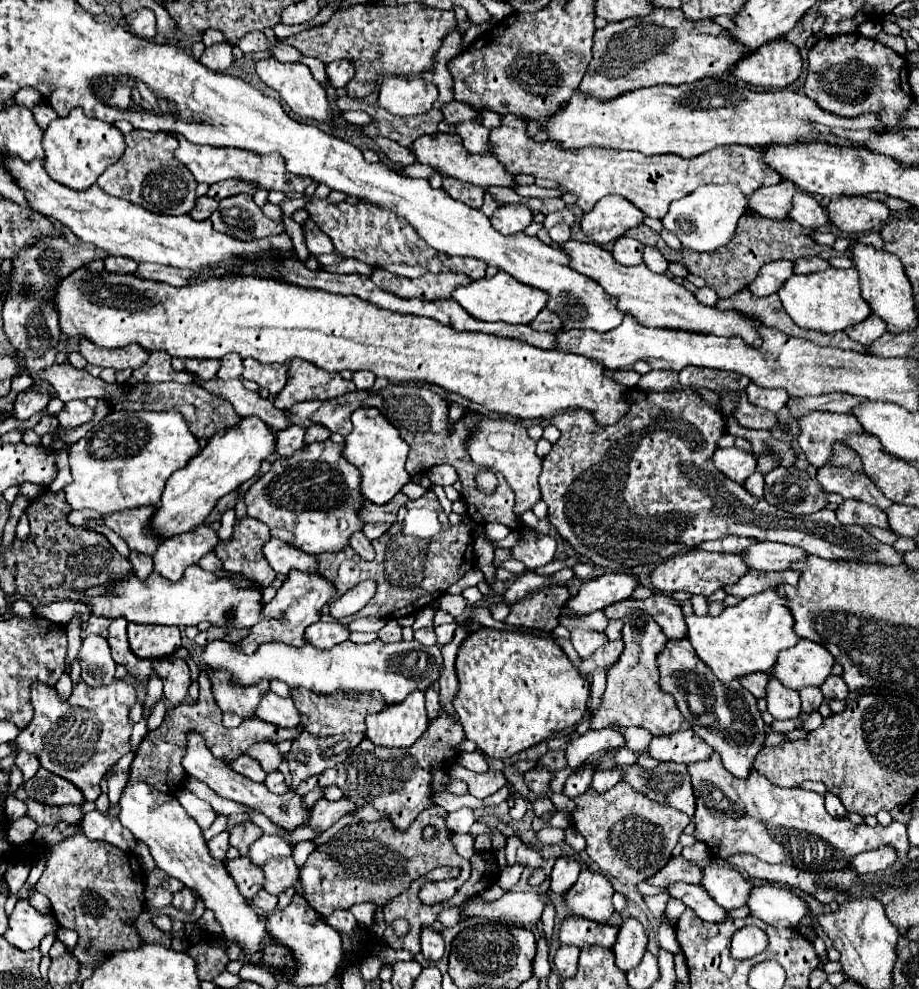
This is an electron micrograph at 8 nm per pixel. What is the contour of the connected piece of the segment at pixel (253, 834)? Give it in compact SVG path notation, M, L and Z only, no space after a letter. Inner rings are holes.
M247 822L237 825L231 829L231 845L239 849L239 853L243 857L249 855L249 845L253 841L257 841L257 837L261 837L263 831L257 825Z

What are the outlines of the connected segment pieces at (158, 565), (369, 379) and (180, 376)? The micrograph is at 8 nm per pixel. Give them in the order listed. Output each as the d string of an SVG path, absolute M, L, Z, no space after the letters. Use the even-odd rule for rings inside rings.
M199 525L189 533L165 539L153 555L155 571L163 577L177 581L183 577L187 565L195 565L205 553L217 545L219 537L209 525Z
M357 371L353 373L353 383L357 385L357 389L371 389L373 383L375 383L375 375L369 373L369 371Z
M153 351L149 353L147 365L141 365L141 369L133 371L133 377L143 383L161 383L161 381L175 381L175 383L191 383L193 375L175 371L171 365L169 353L165 351Z

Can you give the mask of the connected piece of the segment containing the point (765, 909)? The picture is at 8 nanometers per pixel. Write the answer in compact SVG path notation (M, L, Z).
M777 885L755 887L747 907L751 915L763 919L765 923L773 927L789 927L789 929L797 929L811 913L807 901L793 895L789 889Z

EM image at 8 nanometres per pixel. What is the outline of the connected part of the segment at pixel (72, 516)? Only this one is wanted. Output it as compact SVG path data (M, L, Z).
M91 509L72 510L68 515L67 520L75 526L82 526L88 520L93 520L96 523L104 526L102 515Z

